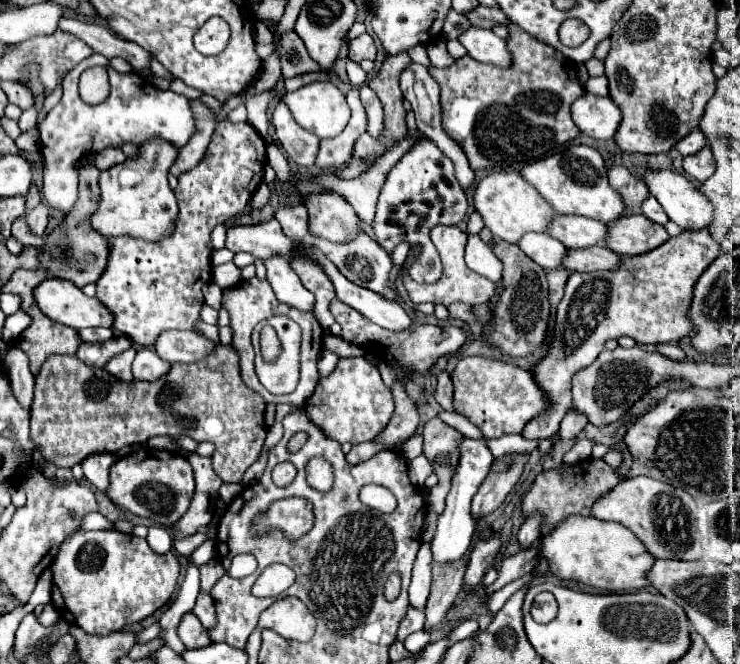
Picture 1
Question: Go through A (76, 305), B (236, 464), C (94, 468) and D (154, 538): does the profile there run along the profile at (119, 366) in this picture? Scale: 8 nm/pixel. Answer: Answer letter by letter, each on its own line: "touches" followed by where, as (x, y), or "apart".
A: apart
B: touches (116, 377)
C: apart
D: apart

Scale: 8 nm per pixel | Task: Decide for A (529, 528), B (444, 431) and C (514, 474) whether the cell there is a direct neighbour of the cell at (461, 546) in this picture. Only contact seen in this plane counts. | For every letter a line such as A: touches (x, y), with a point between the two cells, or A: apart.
A: apart
B: touches (452, 474)
C: touches (473, 497)

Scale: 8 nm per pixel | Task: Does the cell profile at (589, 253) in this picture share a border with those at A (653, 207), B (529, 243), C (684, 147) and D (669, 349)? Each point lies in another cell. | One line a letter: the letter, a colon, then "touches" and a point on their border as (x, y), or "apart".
A: apart
B: touches (563, 257)
C: apart
D: apart

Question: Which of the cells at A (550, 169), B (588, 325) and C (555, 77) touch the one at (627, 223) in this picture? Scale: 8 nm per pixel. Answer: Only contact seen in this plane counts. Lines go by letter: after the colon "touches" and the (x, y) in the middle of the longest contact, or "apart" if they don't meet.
A: touches (616, 218)
B: touches (645, 251)
C: apart

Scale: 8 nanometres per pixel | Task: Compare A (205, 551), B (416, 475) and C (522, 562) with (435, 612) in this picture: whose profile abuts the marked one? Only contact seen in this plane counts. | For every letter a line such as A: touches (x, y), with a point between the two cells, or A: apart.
A: apart
B: apart
C: apart

